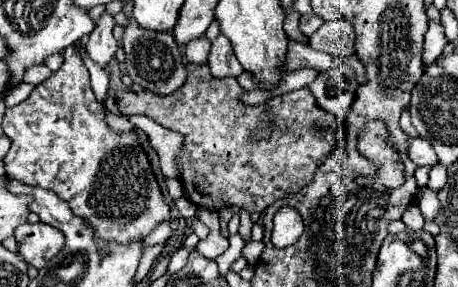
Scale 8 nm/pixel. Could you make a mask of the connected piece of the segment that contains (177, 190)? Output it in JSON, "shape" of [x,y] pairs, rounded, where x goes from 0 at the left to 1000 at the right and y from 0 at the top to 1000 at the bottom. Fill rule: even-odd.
{"shape":[[[356,613],[356,627],[360,627],[365,669],[369,669],[369,683],[373,683],[378,697],[386,697],[386,690],[395,690],[395,683],[400,683],[400,648],[395,648],[395,634],[391,634],[391,627],[365,620],[365,613]]]}

